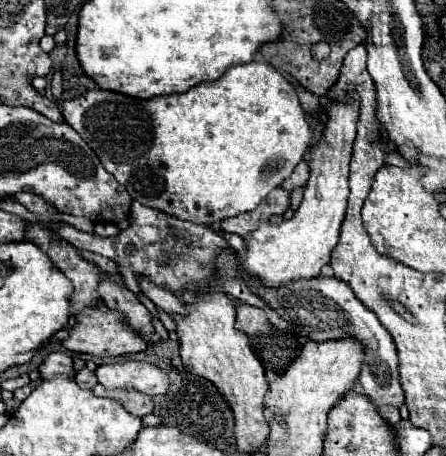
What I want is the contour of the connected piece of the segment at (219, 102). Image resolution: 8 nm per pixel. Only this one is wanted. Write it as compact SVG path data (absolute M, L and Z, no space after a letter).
M260 60L232 66L216 82L202 82L184 94L150 100L136 100L96 88L62 100L62 116L134 200L180 220L204 226L252 212L292 174L310 148L312 138L294 86L270 64Z

